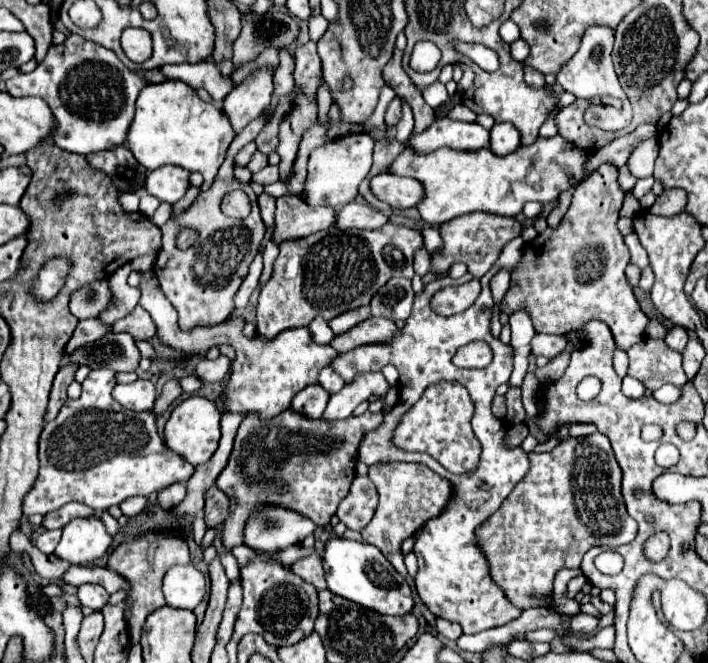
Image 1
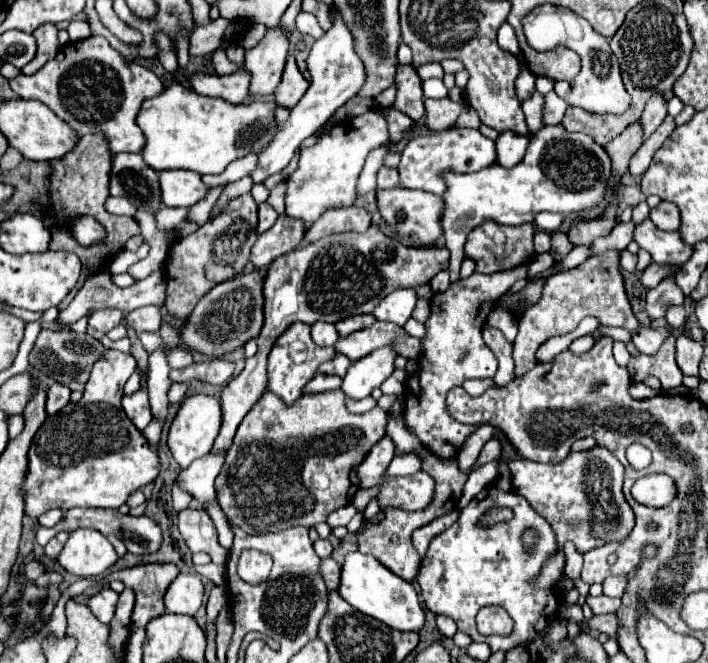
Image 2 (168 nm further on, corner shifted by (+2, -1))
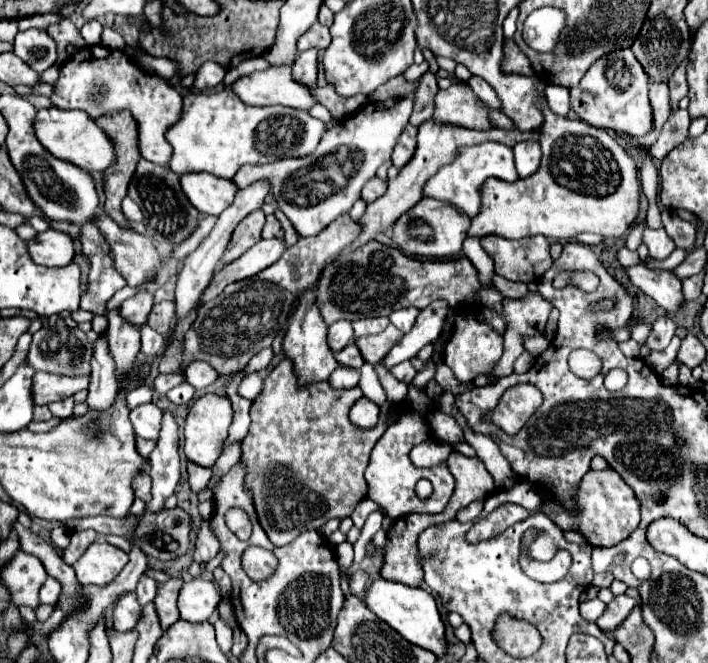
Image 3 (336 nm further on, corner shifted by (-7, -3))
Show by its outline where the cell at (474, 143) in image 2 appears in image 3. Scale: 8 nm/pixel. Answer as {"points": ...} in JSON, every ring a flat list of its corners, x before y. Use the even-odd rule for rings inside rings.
{"points":[[481,143,477,147,465,147,459,151,457,159,443,167,433,179,429,179,429,183,425,185,425,195,451,203,459,209,463,209,469,217,475,217,481,209,481,187,483,183,489,179,501,179,501,181,517,181,519,175,515,171,515,163,513,163,513,149,501,143]]}

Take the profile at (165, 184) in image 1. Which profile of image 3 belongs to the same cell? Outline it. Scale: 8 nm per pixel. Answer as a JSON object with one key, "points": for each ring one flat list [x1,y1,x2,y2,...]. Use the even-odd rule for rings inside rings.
{"points":[[211,173,181,175,181,187,193,207,205,215,221,215,239,191,235,181,213,177]]}

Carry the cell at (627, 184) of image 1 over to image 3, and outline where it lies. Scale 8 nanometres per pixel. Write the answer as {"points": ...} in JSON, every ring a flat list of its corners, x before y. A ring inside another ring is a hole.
{"points":[[675,109,669,119,665,121,659,139,653,143,653,147,649,149,651,157,655,161,663,159,671,149,675,149,679,143,683,143,687,139,687,129,689,129,689,113,685,109]]}

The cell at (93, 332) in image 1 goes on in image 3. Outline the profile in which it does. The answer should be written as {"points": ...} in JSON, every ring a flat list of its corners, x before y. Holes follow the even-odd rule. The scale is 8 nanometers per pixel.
{"points":[[147,289,137,291,133,297,129,297,127,301,121,303,121,315,125,319,129,319,131,323,145,325,149,313,151,313,151,307,153,307,153,297,155,297,153,291,147,291]]}

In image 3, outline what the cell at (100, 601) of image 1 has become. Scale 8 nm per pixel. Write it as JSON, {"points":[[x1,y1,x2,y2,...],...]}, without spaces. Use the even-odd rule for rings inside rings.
{"points":[[127,593,121,599,117,599,115,611,113,611,115,631,131,631,131,629,135,629,139,617,141,617,141,605,139,605,135,593]]}

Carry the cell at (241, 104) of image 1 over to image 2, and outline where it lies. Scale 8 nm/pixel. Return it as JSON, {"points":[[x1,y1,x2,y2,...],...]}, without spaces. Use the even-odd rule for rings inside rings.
{"points":[[278,27,268,29,264,41,246,51,244,65,252,75,250,99,260,99,272,95,282,79,284,63,288,57,288,35,280,33]]}

